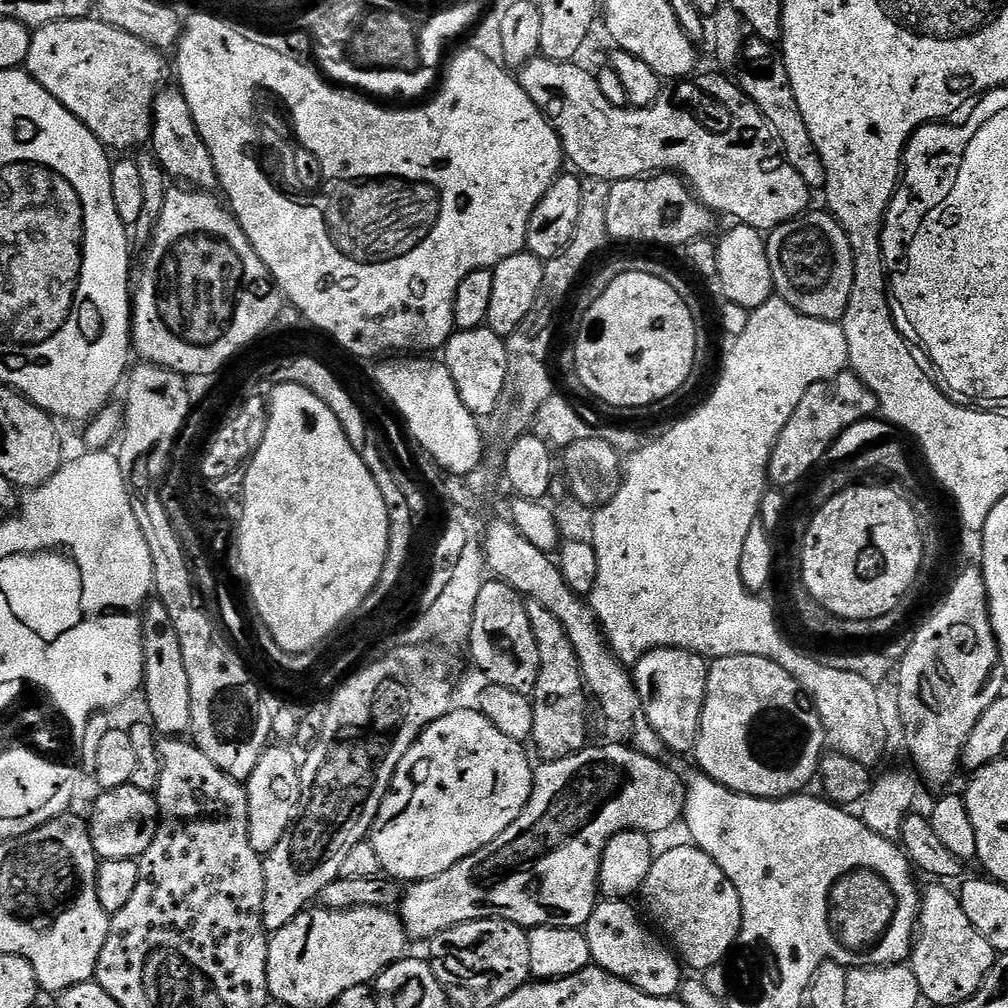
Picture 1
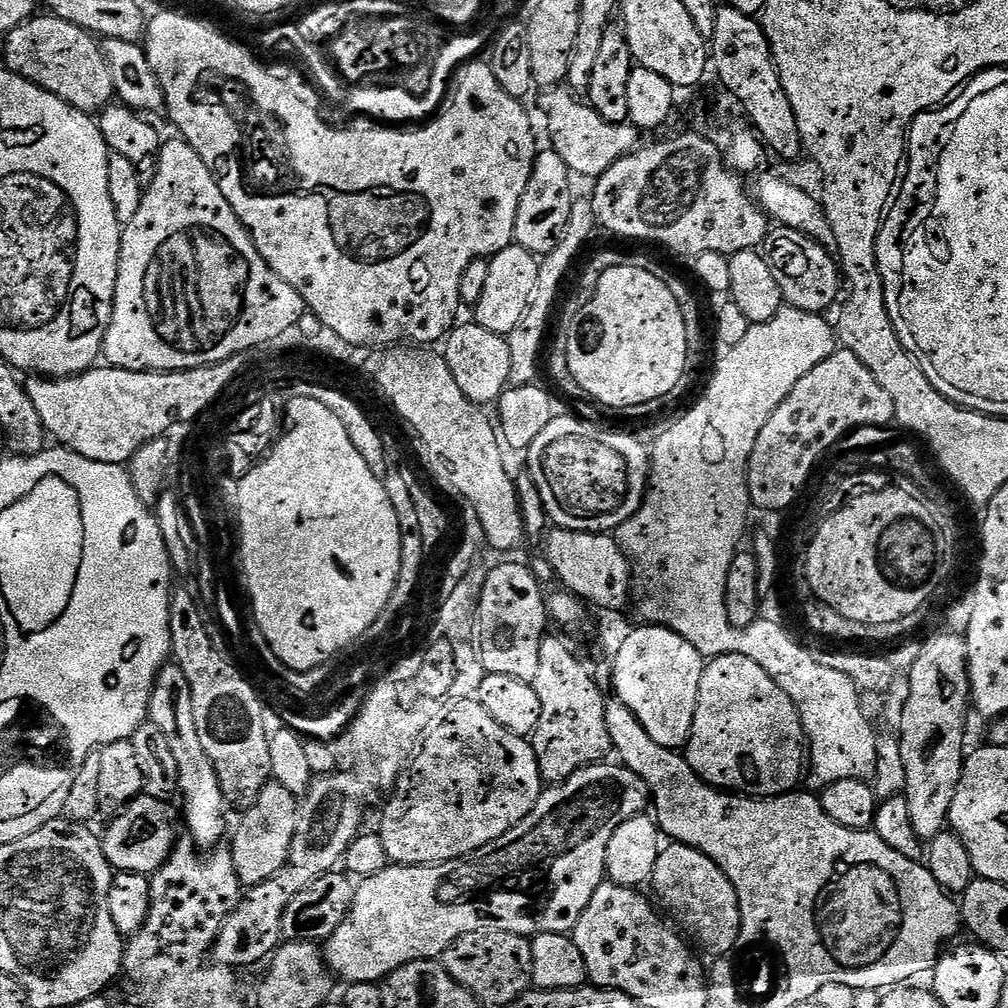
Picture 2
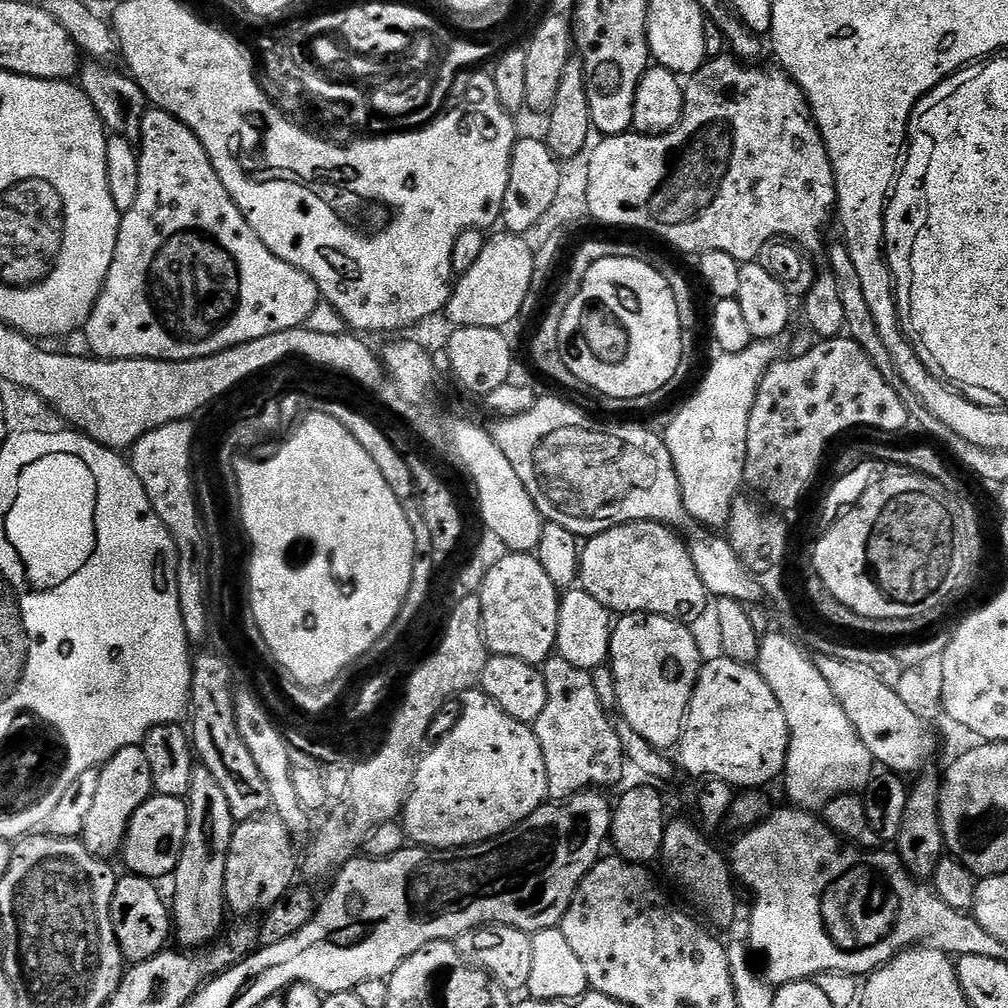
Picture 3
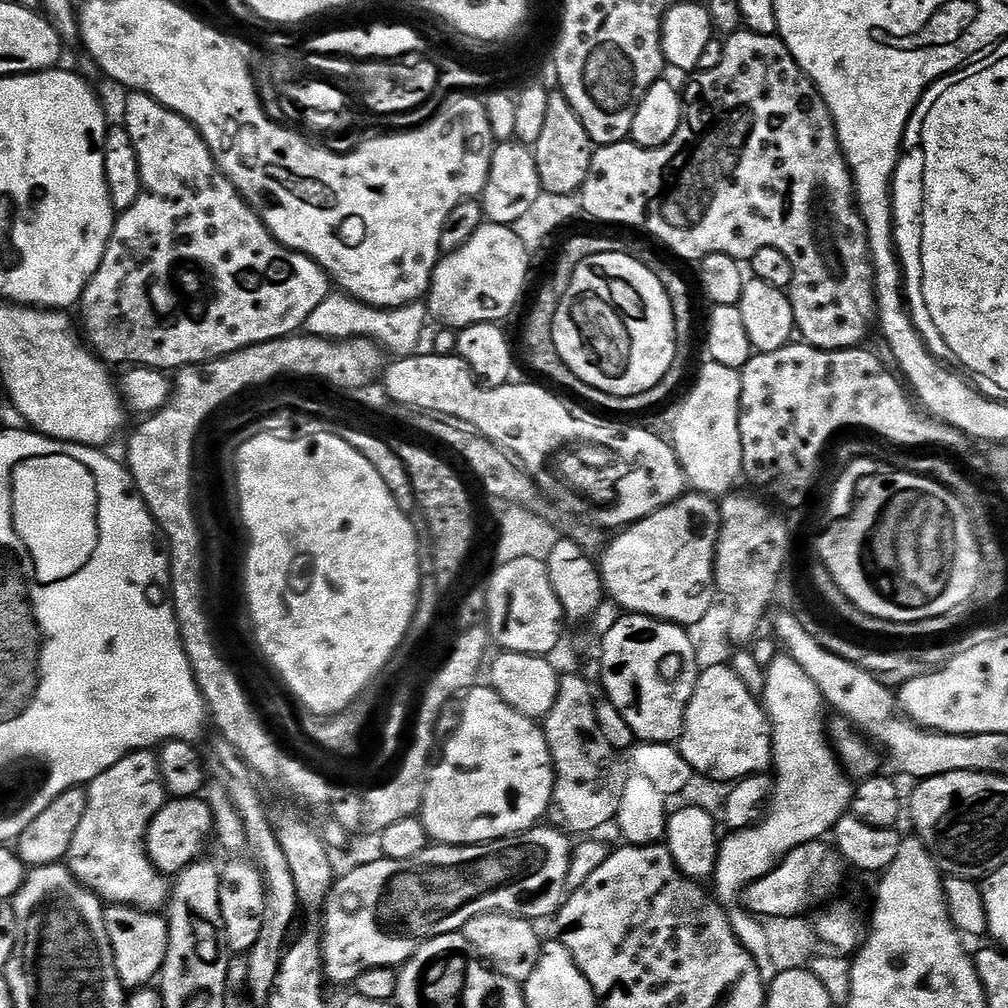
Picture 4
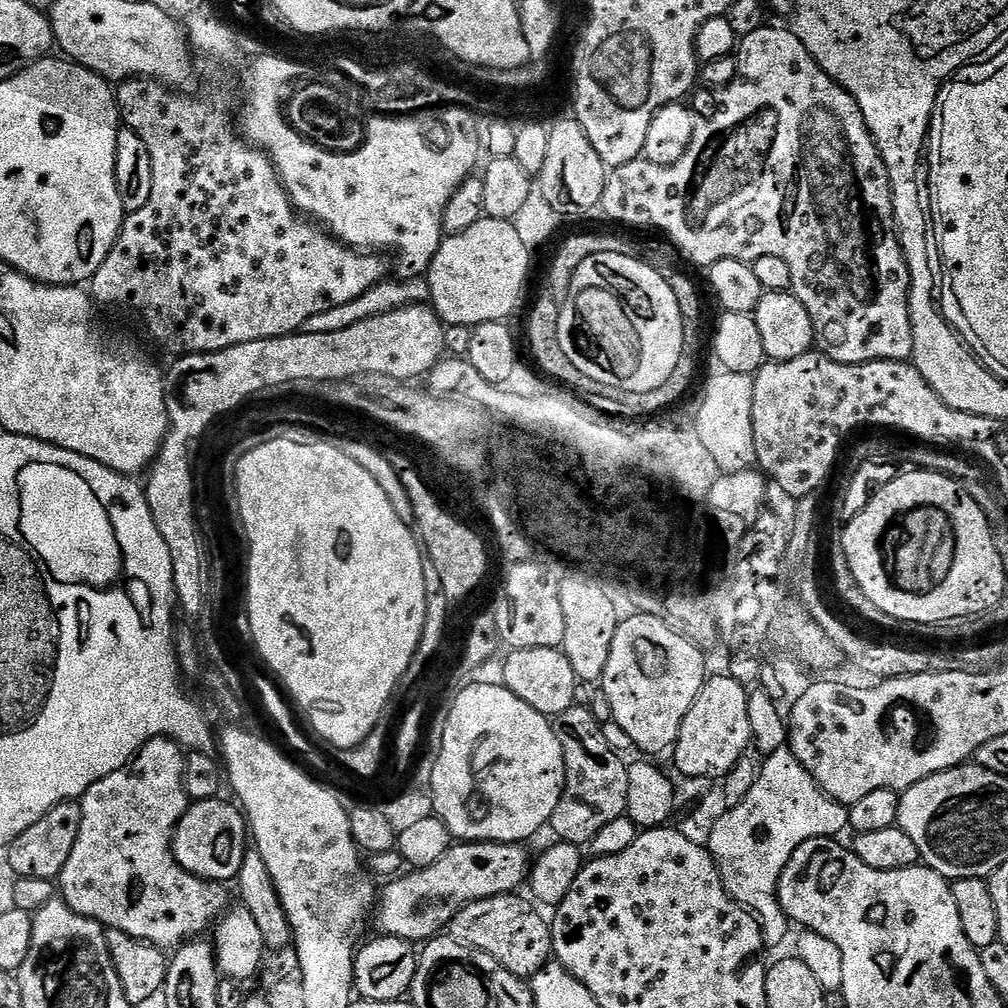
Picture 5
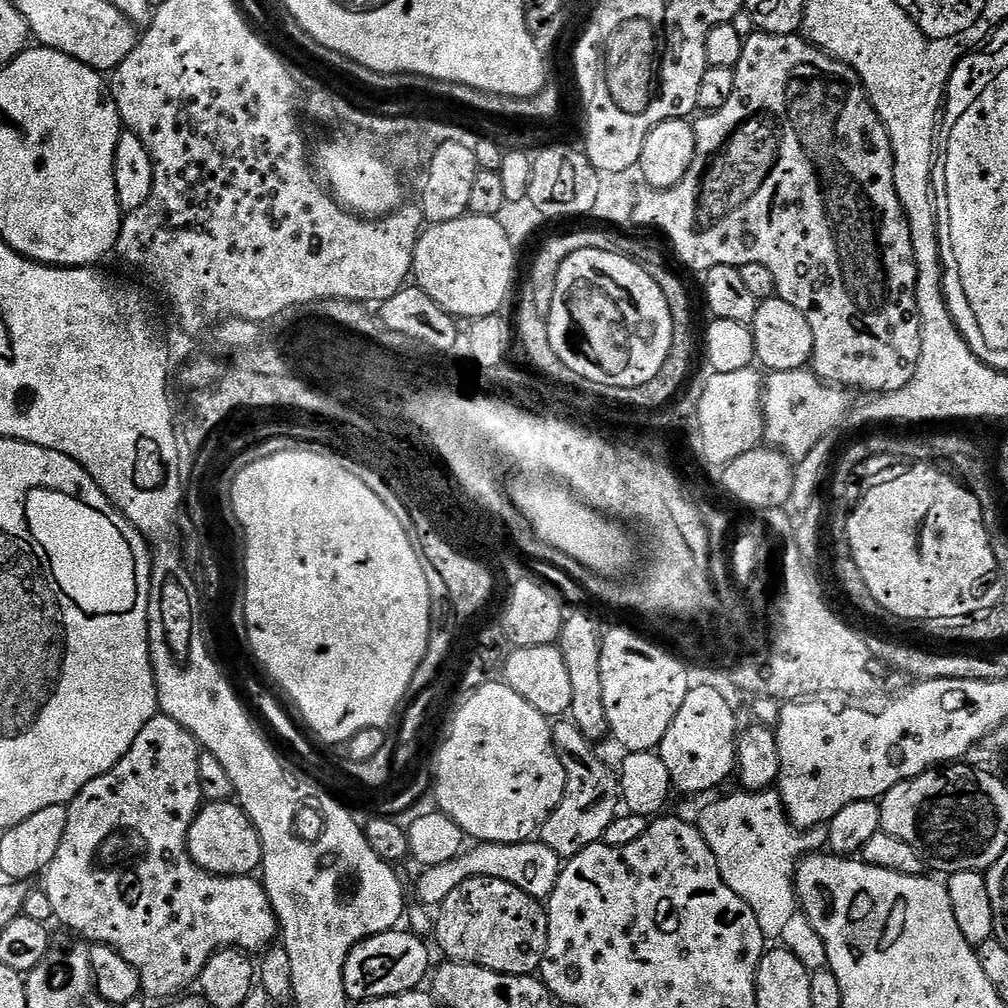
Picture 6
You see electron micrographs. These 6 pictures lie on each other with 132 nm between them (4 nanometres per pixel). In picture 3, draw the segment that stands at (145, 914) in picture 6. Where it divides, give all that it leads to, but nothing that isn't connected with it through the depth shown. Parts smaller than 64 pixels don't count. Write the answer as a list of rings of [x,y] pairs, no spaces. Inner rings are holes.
[[[143,747],[120,748],[100,768],[98,791],[94,798],[90,815],[86,817],[86,826],[82,837],[86,850],[101,858],[112,858],[124,847],[124,835],[128,833],[128,823],[154,789],[150,778],[150,766],[146,763]]]

